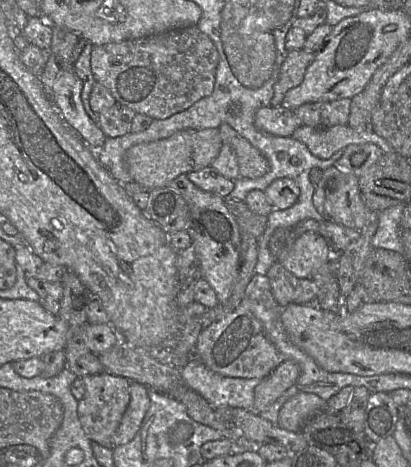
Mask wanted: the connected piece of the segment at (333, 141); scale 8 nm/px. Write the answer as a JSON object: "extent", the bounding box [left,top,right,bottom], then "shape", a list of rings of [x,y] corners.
{"extent":[291,124,395,159],"shape":[[[348,124],[326,128],[299,126],[291,137],[304,143],[310,152],[320,159],[329,159],[337,151],[352,144],[372,143],[384,153],[395,152],[389,143],[372,129],[355,130]]]}

